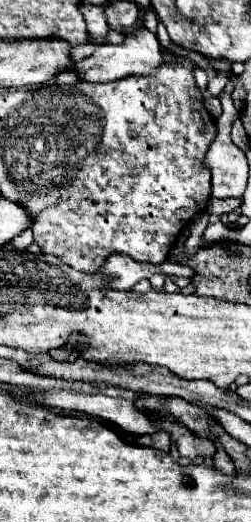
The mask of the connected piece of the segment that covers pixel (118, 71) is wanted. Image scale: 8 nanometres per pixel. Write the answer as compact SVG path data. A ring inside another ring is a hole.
M136 27L132 33L126 35L122 45L100 45L88 59L76 61L74 73L88 83L106 83L122 79L126 75L148 75L156 71L160 65L162 65L162 47L158 45L158 39L146 27Z

